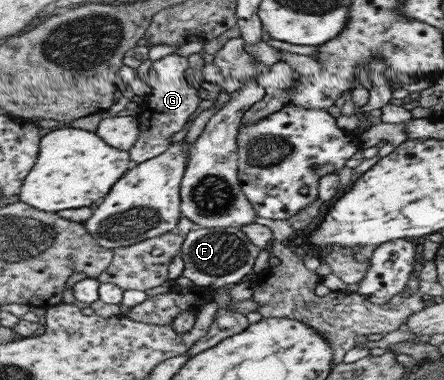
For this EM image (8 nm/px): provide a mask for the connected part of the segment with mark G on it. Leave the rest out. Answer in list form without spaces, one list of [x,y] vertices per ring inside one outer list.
[[[170,53],[152,61],[144,80],[150,86],[150,94],[144,96],[144,103],[139,107],[136,119],[138,134],[132,146],[127,149],[129,160],[136,164],[144,162],[158,154],[162,154],[170,144],[170,136],[178,132],[188,117],[198,108],[201,101],[197,96],[196,83],[184,79],[184,70],[187,68],[186,57]]]

